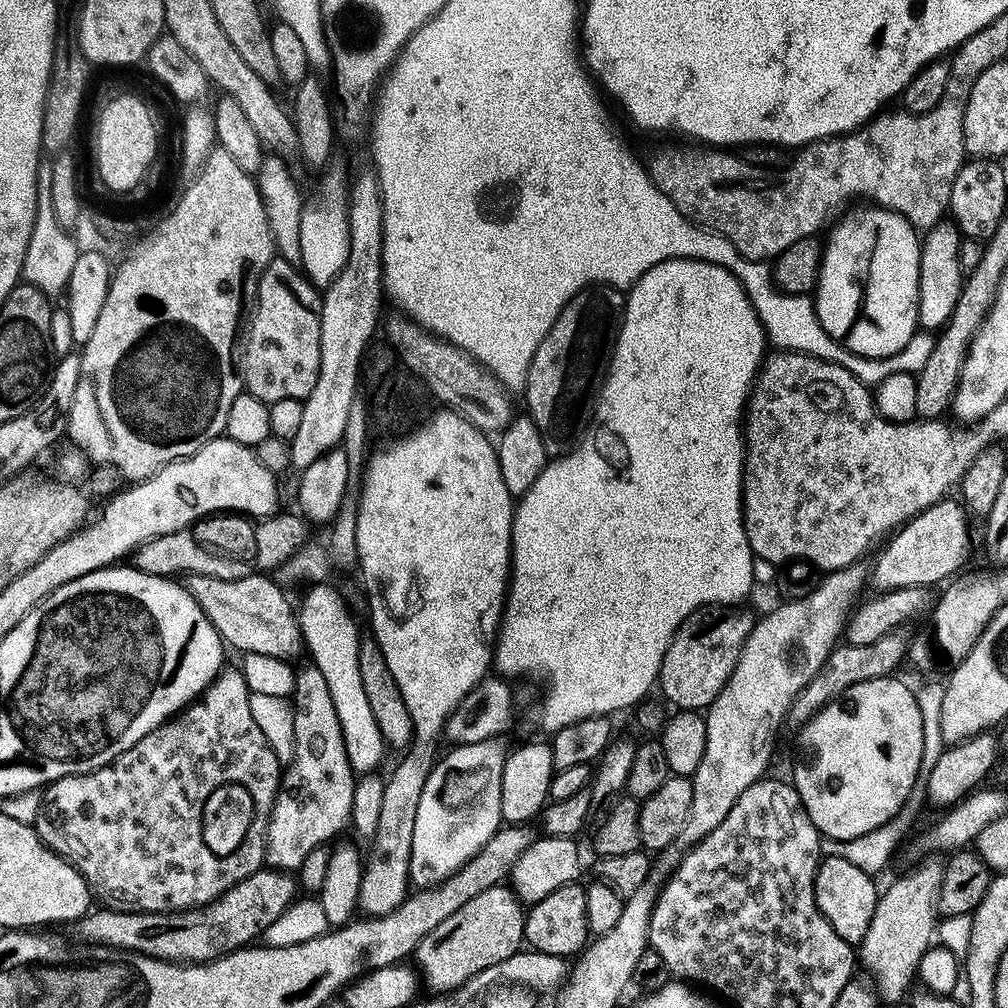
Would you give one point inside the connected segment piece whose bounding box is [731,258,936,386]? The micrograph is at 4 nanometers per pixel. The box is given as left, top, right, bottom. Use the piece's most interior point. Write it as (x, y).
(789, 319)

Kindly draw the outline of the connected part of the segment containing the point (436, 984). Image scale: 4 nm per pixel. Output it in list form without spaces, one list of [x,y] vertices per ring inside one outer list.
[[[503,883],[475,895],[418,942],[414,964],[422,977],[423,987],[425,984],[432,994],[452,992],[474,978],[474,974],[482,974],[482,970],[490,970],[490,966],[506,962],[506,958],[521,951],[525,943],[525,915],[525,905],[521,904],[511,887]]]

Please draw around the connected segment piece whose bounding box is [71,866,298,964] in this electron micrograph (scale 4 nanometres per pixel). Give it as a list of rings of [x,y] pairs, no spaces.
[[[262,866],[257,872],[248,872],[234,886],[227,888],[217,900],[211,900],[202,908],[186,912],[119,912],[103,906],[89,911],[88,915],[71,925],[71,935],[81,944],[101,948],[118,948],[122,952],[134,952],[137,956],[153,956],[156,960],[169,960],[172,964],[209,964],[219,956],[228,956],[240,948],[247,948],[259,941],[272,922],[298,899],[298,880],[291,871]]]

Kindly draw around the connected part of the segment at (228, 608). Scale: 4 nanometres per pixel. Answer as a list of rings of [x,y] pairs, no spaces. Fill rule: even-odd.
[[[253,572],[246,577],[230,581],[208,575],[188,575],[182,583],[187,592],[198,602],[200,609],[210,618],[211,624],[218,630],[221,639],[231,649],[234,647],[242,654],[256,653],[290,662],[304,650],[299,617],[283,590],[269,578],[271,578],[269,575],[262,572]]]

